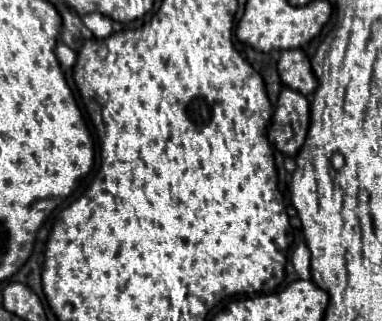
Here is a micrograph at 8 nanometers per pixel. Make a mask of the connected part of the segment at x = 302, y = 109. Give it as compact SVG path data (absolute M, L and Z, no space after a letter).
M284 87L270 121L270 141L278 151L294 157L306 139L308 125L310 105L306 97Z

